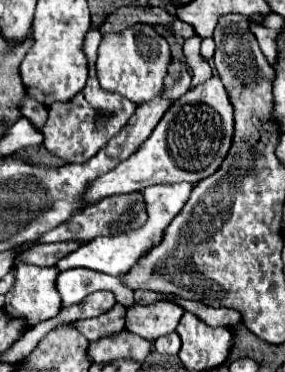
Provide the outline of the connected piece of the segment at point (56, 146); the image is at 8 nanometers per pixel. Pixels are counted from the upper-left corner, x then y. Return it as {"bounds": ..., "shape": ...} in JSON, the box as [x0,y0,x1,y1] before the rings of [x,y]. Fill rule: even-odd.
{"bounds":[44,29,136,163],"shape":[[[90,29],[84,39],[84,51],[88,57],[88,81],[86,87],[70,101],[70,103],[54,103],[48,107],[48,121],[44,127],[44,147],[66,159],[68,163],[86,163],[90,157],[94,157],[130,119],[130,115],[136,111],[136,103],[118,95],[108,93],[100,87],[96,77],[96,51],[100,45],[100,31]]]}

